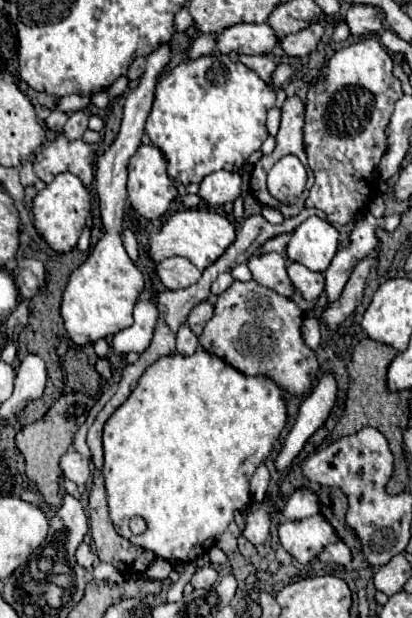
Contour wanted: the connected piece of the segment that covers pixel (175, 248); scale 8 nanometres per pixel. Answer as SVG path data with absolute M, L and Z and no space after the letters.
M185 209L171 215L153 235L149 241L149 257L153 261L163 261L167 257L185 257L189 259L197 269L207 269L211 263L215 263L227 247L235 241L235 225L225 215L209 211L209 209Z

